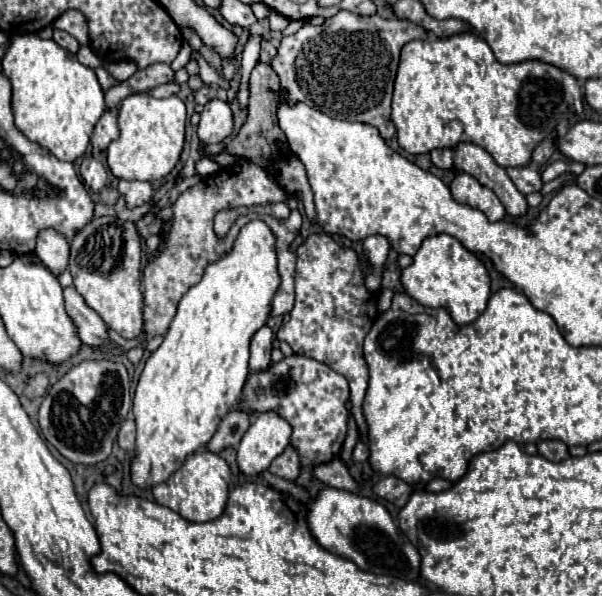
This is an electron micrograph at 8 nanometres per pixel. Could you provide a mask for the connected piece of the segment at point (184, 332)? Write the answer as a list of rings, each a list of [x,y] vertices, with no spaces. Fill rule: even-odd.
[[[253,220],[245,224],[233,242],[231,252],[205,268],[199,284],[195,284],[179,302],[177,314],[165,334],[163,344],[151,352],[135,390],[135,422],[137,422],[137,456],[131,464],[131,480],[139,488],[151,488],[165,482],[189,454],[205,446],[215,434],[219,420],[239,404],[243,386],[249,376],[249,342],[259,328],[271,318],[271,300],[279,290],[275,234],[271,228]]]

